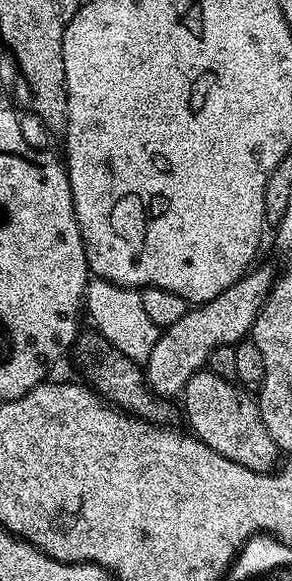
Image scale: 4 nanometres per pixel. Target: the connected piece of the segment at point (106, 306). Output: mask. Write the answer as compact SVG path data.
M100 279L90 280L89 286L85 289L84 312L93 320L93 325L102 338L109 341L116 352L132 361L144 363L151 355L151 347L161 337L161 330L155 323L151 323L150 317L147 316L147 310L143 308L143 299L141 290L128 289L122 285L116 285L110 281Z

